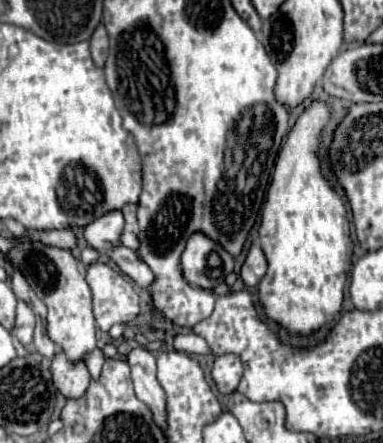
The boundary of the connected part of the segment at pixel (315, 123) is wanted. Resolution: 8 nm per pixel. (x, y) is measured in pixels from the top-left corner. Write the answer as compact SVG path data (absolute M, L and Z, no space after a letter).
M314 100L280 146L260 224L260 244L268 260L268 270L258 284L260 304L278 326L300 336L312 336L340 314L352 264L346 206L322 178L316 156L318 136L328 116L328 104Z

